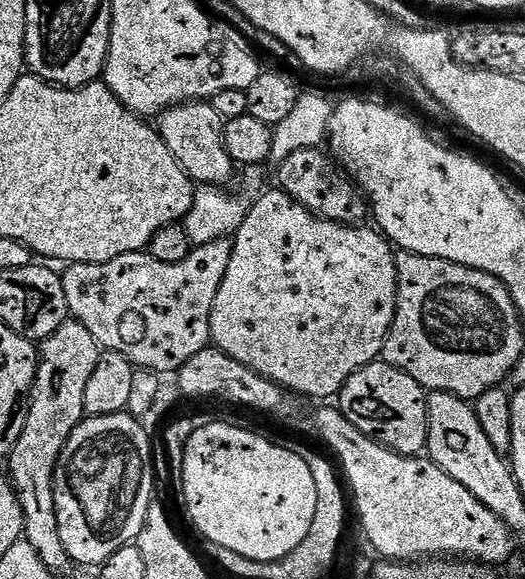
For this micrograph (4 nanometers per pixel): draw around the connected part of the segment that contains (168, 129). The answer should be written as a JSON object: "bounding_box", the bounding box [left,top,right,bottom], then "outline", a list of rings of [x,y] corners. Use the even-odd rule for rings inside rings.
{"bounding_box":[157,101,237,188],"outline":[[[210,101],[180,103],[178,107],[170,107],[157,119],[157,130],[165,145],[169,145],[169,153],[177,157],[181,169],[197,185],[207,184],[226,188],[227,182],[234,177],[237,164],[229,157],[225,149],[225,121],[217,109],[213,109]]]}

